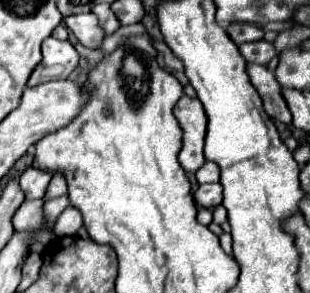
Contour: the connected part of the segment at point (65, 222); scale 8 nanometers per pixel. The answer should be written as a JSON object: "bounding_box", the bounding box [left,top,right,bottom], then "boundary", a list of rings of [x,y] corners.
{"bounding_box":[56,206,82,236],"boundary":[[[68,206],[58,218],[56,234],[58,236],[70,236],[70,234],[76,234],[80,228],[82,228],[82,214],[80,214],[80,210],[74,208],[74,206]]]}

